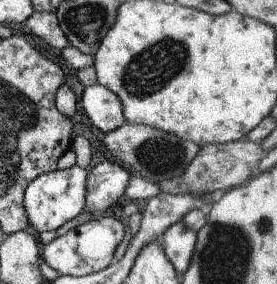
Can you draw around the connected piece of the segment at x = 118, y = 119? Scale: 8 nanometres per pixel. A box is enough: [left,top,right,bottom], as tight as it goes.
[82,83,125,134]

